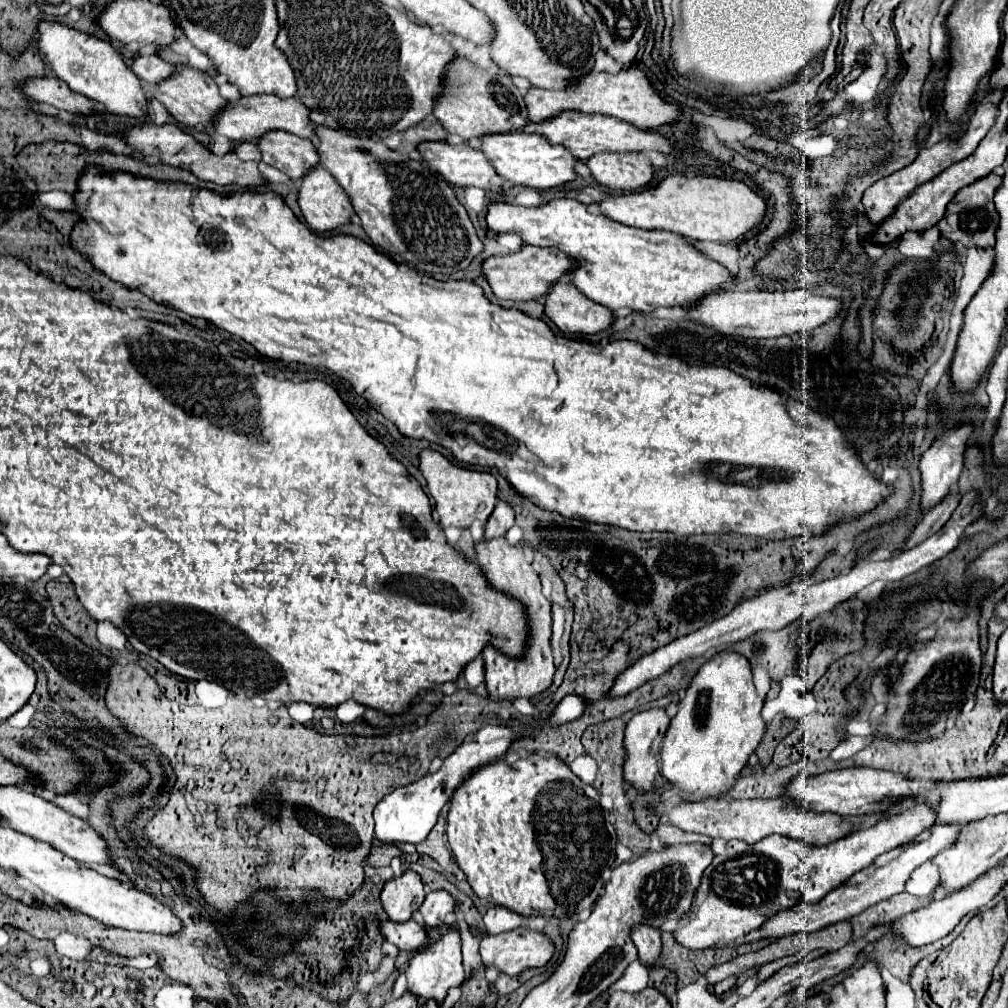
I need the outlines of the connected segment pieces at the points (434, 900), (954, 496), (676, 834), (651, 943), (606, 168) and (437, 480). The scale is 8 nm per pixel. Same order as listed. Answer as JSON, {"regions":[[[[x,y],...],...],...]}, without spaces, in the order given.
{"regions":[[[[431,891],[425,897],[419,911],[427,927],[441,927],[441,923],[445,921],[445,915],[457,911],[457,903],[447,891]]],[[[951,491],[941,503],[937,503],[931,511],[927,511],[925,517],[923,517],[923,521],[917,525],[917,529],[913,531],[913,535],[909,537],[909,541],[905,543],[903,549],[911,547],[911,545],[915,547],[917,543],[921,543],[927,537],[931,537],[933,533],[937,533],[949,521],[949,517],[953,515],[953,511],[957,509],[959,499],[961,499],[961,495],[957,491]]],[[[659,825],[655,835],[659,835],[665,843],[669,845],[677,845],[677,843],[705,843],[705,835],[695,835],[695,833],[685,833],[673,825]]],[[[633,925],[631,939],[639,951],[639,961],[649,965],[661,953],[661,933],[657,927],[651,925]]],[[[605,153],[587,159],[585,163],[599,185],[609,187],[613,191],[621,189],[623,193],[647,187],[655,175],[651,159],[643,153],[625,153],[625,155]]],[[[425,449],[421,453],[421,473],[427,481],[427,489],[435,499],[435,511],[441,527],[469,527],[473,521],[485,523],[497,505],[497,479],[491,473],[469,471],[449,463],[441,453]]]]}

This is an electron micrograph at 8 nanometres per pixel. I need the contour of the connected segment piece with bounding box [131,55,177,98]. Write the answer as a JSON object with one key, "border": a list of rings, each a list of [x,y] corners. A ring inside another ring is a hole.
{"border":[[[139,55],[139,57],[135,57],[133,63],[131,63],[131,69],[139,75],[139,80],[149,98],[151,98],[153,86],[159,85],[165,79],[169,79],[177,71],[175,65],[163,61],[161,57],[155,57],[155,55]]]}

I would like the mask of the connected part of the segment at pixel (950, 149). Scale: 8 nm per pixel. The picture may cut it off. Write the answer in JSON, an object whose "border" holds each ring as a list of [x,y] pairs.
{"border":[[[993,103],[979,105],[977,111],[975,111],[975,115],[973,115],[971,121],[969,121],[965,133],[963,133],[961,137],[957,137],[957,139],[943,139],[943,141],[939,141],[939,143],[933,145],[933,147],[923,147],[923,149],[919,151],[917,159],[915,159],[911,165],[903,167],[901,171],[895,171],[893,175],[877,181],[875,185],[871,185],[871,187],[865,191],[863,201],[861,201],[861,203],[863,203],[865,217],[867,217],[873,225],[885,221],[885,219],[895,211],[895,207],[897,207],[905,197],[909,197],[909,193],[911,193],[915,187],[919,187],[921,183],[927,183],[929,179],[933,179],[933,177],[937,177],[941,171],[945,171],[951,163],[957,163],[957,161],[965,159],[969,153],[973,153],[973,151],[977,149],[979,141],[987,135],[989,127],[993,127],[995,115],[997,115],[997,105],[993,105]]]}

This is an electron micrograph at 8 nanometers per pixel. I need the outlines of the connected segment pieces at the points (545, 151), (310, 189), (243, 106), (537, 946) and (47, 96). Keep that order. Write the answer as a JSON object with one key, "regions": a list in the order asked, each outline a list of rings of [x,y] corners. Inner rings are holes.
{"regions":[[[[515,131],[509,135],[489,135],[481,139],[481,143],[483,143],[481,151],[489,155],[489,161],[493,163],[497,173],[513,185],[523,185],[523,187],[545,191],[545,189],[559,187],[559,185],[565,185],[577,179],[575,163],[579,159],[571,155],[563,145],[551,145],[541,133]]],[[[321,165],[313,169],[299,189],[299,207],[315,233],[327,233],[351,223],[353,205],[343,187]]],[[[253,95],[253,97],[241,97],[239,101],[229,101],[229,111],[213,123],[209,133],[225,135],[233,143],[245,143],[245,141],[255,141],[261,139],[269,131],[287,131],[305,139],[315,139],[315,125],[309,119],[311,109],[301,103],[301,99],[279,99],[275,95]]],[[[517,927],[517,929],[507,931],[507,933],[483,937],[479,953],[481,953],[485,967],[497,967],[501,973],[507,973],[507,975],[519,975],[527,969],[547,965],[555,953],[555,945],[545,933],[533,931],[527,927]]],[[[53,75],[35,79],[35,81],[25,81],[21,89],[25,91],[25,95],[29,99],[35,99],[37,103],[49,103],[57,109],[65,109],[65,111],[77,113],[77,115],[95,115],[97,113],[95,103],[89,97],[71,91],[61,79],[57,79]]]]}

